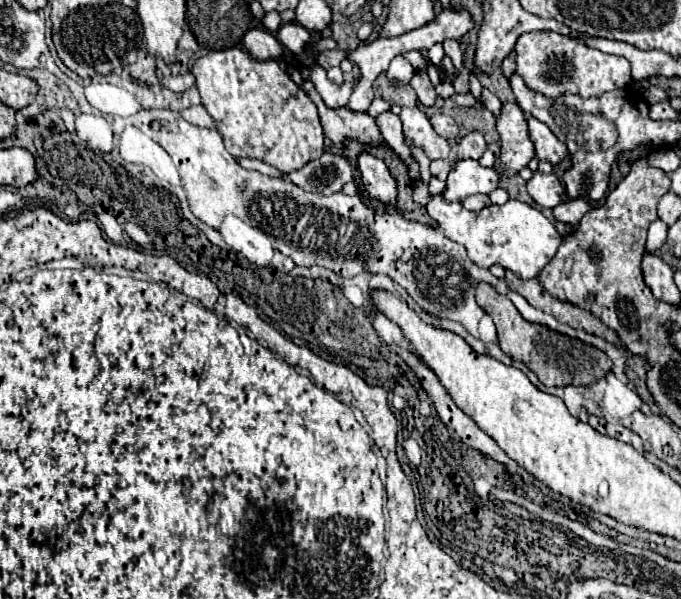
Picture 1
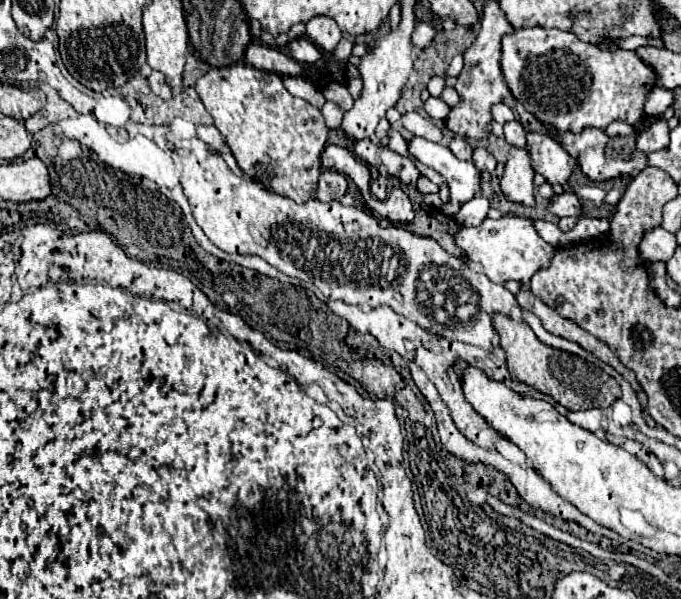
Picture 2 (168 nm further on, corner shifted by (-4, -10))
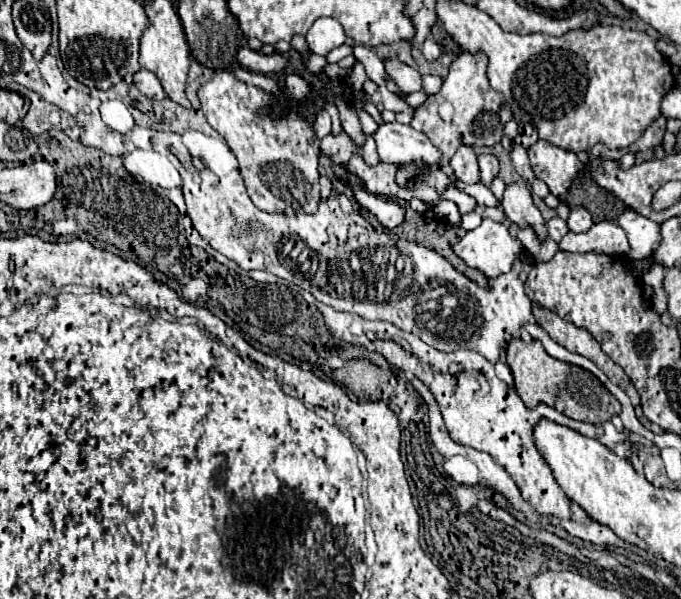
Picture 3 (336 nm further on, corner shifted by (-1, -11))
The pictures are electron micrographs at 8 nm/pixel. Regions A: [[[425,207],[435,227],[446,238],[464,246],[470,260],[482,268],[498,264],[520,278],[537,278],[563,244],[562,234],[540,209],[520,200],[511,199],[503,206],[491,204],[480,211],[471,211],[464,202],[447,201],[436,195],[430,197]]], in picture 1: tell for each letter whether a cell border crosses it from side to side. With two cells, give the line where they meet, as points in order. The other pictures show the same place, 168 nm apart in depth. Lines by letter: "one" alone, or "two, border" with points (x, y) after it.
A: one

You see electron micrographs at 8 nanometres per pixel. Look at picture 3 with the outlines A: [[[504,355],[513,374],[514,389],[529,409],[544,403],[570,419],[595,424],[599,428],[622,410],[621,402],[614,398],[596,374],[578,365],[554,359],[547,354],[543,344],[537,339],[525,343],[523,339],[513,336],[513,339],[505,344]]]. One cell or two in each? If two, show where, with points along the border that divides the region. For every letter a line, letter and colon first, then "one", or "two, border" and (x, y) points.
A: one

